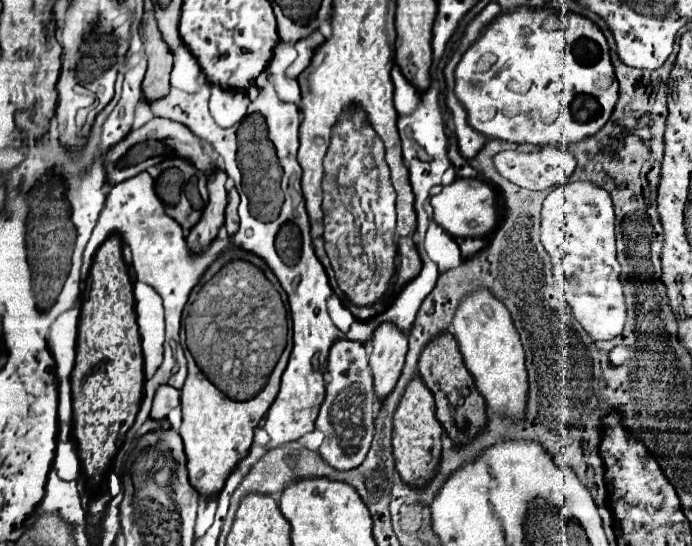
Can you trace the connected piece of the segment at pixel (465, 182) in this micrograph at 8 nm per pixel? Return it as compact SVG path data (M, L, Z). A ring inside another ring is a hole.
M456 178L452 184L442 186L442 190L432 196L432 208L434 208L432 220L456 238L484 236L498 222L494 188L482 180L476 180L476 178Z

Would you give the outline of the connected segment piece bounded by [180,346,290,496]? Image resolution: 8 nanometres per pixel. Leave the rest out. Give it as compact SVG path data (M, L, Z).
M290 346L282 352L278 364L274 366L266 386L250 400L246 402L234 402L224 392L220 392L196 366L194 358L186 354L188 358L188 378L184 382L184 388L180 390L182 400L182 426L180 436L184 440L184 450L188 456L188 476L192 480L192 486L202 496L214 496L222 490L224 480L234 470L236 462L248 454L248 448L254 438L254 428L258 426L260 418L268 412L272 400L278 394L280 376L286 368L290 356Z

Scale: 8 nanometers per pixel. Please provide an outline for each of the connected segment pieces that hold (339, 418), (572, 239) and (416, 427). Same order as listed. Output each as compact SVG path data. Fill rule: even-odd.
M346 338L336 340L336 344L332 344L328 352L324 372L324 376L328 376L328 388L324 404L320 406L316 418L316 430L322 430L326 434L320 446L322 458L338 470L350 470L360 466L374 438L374 418L378 404L376 392L372 392L372 370L368 368L368 356L370 350L366 348L366 344Z
M566 182L554 188L542 206L542 246L552 258L552 270L558 286L564 290L564 298L572 308L574 318L594 340L616 338L626 324L626 300L620 280L620 264L616 260L616 234L614 234L614 204L604 188L592 182Z
M416 376L416 380L410 380L404 396L400 398L400 404L394 414L394 434L392 434L392 450L394 450L394 462L396 470L408 484L424 486L436 472L438 460L440 460L440 434L442 424L436 420L436 406L434 396L426 388L424 380Z

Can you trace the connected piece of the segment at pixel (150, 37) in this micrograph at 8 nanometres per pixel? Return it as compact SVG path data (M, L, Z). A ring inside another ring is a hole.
M154 8L146 10L140 34L142 34L144 50L148 56L148 72L146 72L146 78L142 82L142 90L144 90L146 100L156 100L168 92L172 54L170 54L168 44L164 44L164 38L160 36Z

